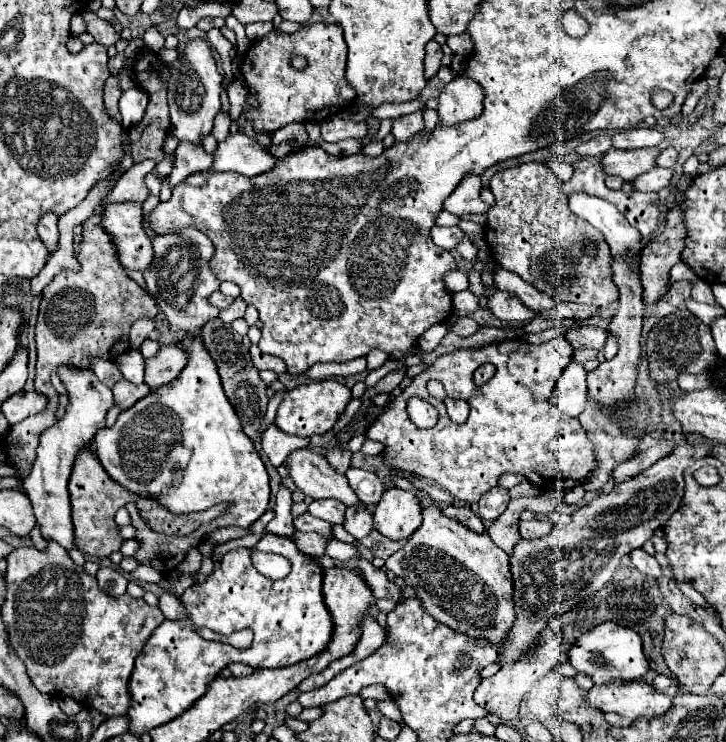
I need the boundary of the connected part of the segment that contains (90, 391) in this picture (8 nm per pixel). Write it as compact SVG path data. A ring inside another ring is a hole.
M61 366L57 374L67 390L69 404L65 408L65 416L59 418L55 426L49 426L41 434L41 442L37 446L37 458L33 462L29 476L23 480L23 488L33 504L35 518L41 526L43 538L51 538L59 542L65 550L71 550L75 546L75 536L73 536L67 482L69 482L77 454L85 448L91 448L91 444L95 442L97 430L105 426L105 416L113 406L113 392L111 388L107 388L103 382L97 380L93 370Z

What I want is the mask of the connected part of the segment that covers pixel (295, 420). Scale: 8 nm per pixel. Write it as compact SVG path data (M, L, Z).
M323 380L323 382L311 382L311 384L299 384L293 390L287 390L275 418L275 426L287 434L297 436L313 436L313 434L325 434L329 432L337 418L343 414L345 406L351 400L351 390L343 386L337 380Z

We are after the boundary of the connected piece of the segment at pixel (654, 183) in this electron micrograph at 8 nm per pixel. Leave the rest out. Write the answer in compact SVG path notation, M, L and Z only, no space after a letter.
M653 168L647 174L641 174L639 178L635 178L631 184L639 192L659 192L669 184L671 176L673 176L673 170L669 168Z

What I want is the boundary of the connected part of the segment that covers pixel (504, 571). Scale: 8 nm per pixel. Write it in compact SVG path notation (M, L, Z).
M439 504L423 508L423 524L401 550L387 558L385 566L401 576L407 586L415 588L429 616L471 638L485 638L493 644L501 644L515 620L507 552L503 552L487 532L475 534L457 518L447 518Z

